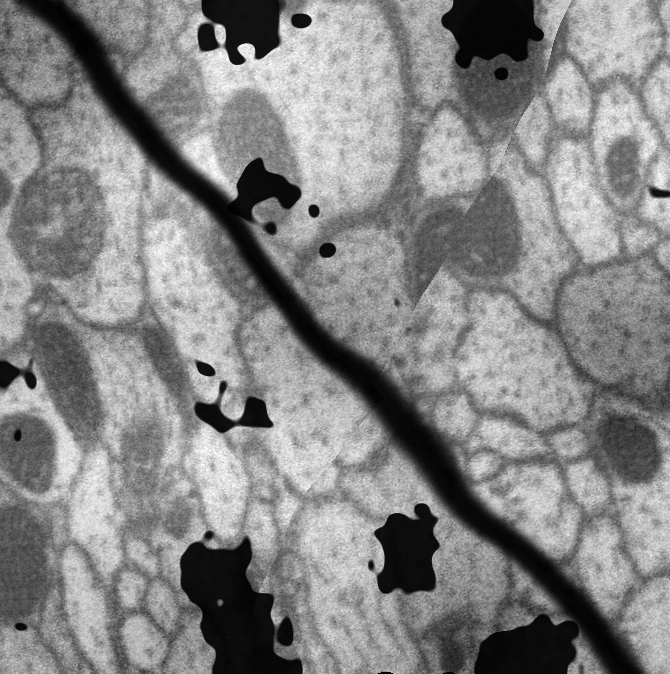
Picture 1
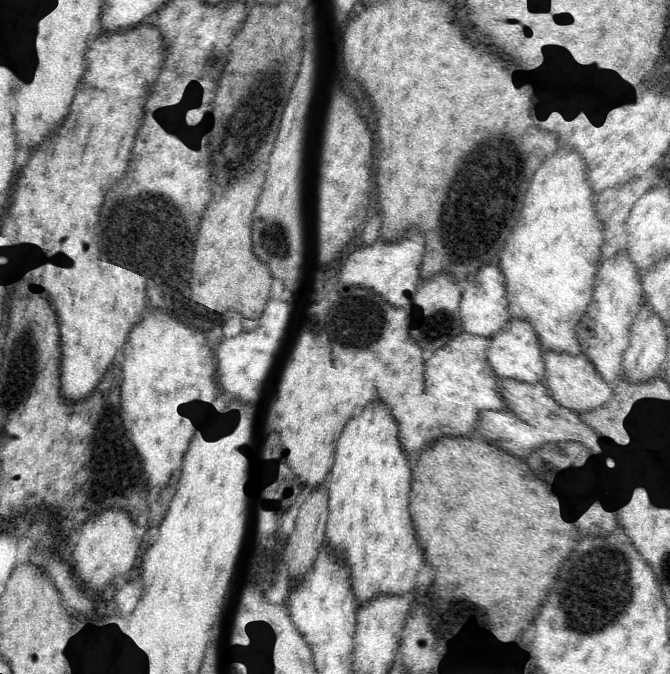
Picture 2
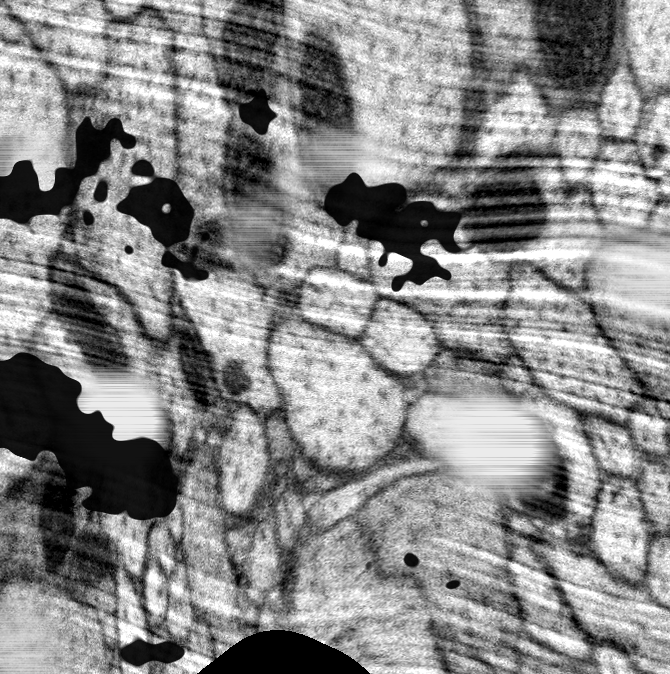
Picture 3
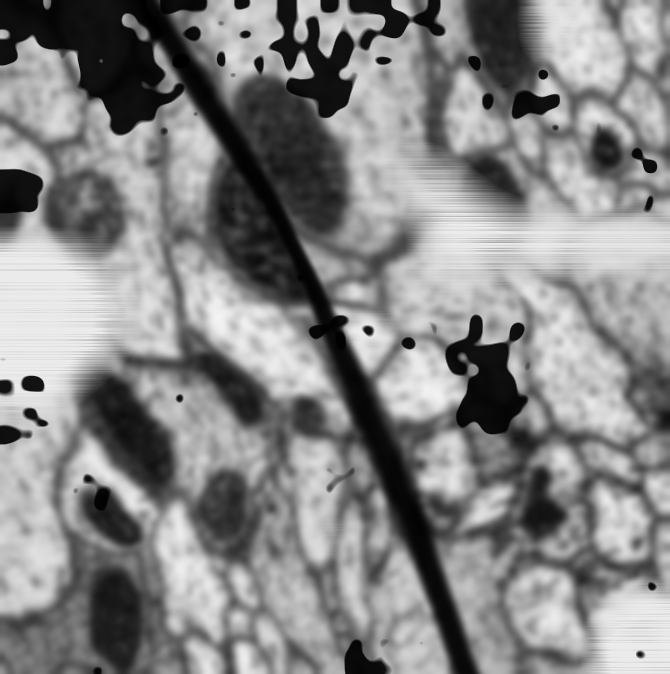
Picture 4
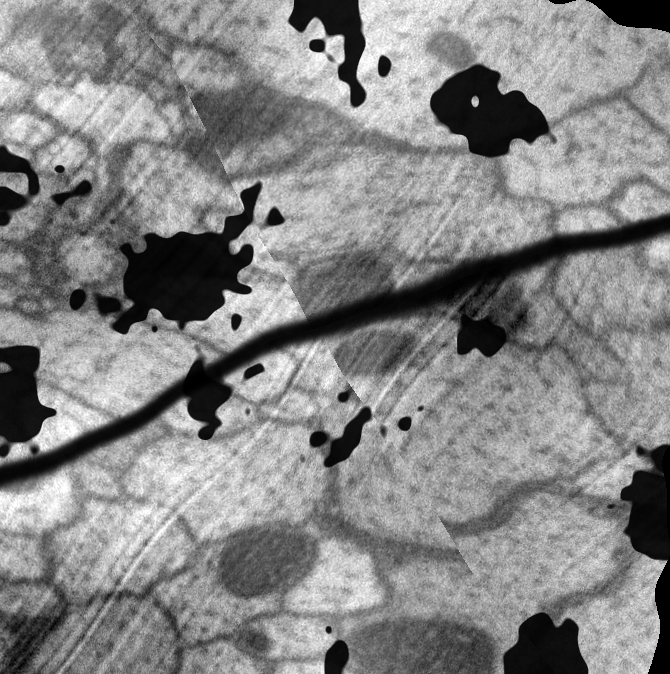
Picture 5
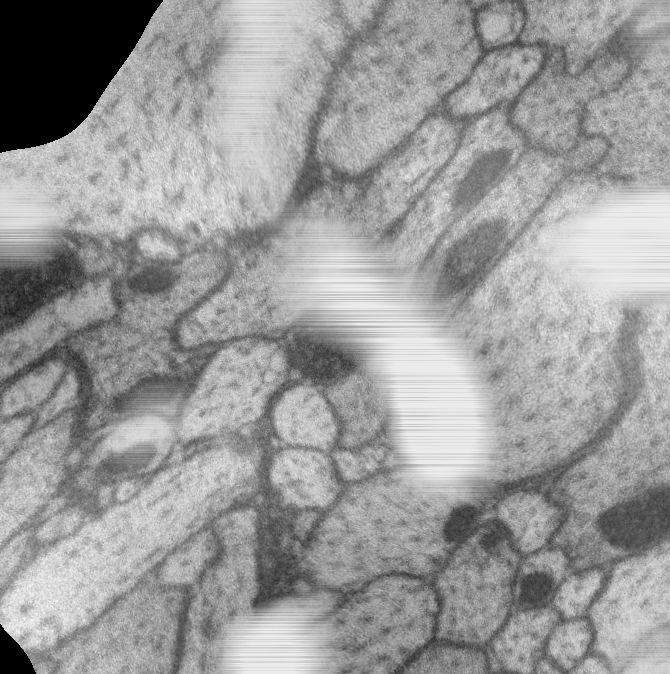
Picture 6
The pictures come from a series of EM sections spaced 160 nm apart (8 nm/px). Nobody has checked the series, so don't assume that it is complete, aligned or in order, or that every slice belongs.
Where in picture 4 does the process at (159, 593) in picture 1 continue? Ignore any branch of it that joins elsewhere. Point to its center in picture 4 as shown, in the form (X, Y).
(265, 631)

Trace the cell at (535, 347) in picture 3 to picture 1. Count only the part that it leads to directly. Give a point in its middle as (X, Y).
(518, 365)

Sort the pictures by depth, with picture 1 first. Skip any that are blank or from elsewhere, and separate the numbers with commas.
1, 4, 3, 5, 2, 6

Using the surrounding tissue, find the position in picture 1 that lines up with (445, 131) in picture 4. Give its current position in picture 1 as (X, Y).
(416, 201)

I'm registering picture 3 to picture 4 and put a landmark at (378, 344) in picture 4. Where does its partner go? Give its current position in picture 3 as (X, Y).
(361, 293)

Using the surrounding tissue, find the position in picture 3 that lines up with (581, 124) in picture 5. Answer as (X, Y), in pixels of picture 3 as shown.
(32, 51)

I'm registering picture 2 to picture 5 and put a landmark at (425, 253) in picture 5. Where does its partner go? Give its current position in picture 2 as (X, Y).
(130, 150)

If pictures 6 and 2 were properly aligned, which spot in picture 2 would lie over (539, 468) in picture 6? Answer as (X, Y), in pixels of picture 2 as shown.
(340, 250)

